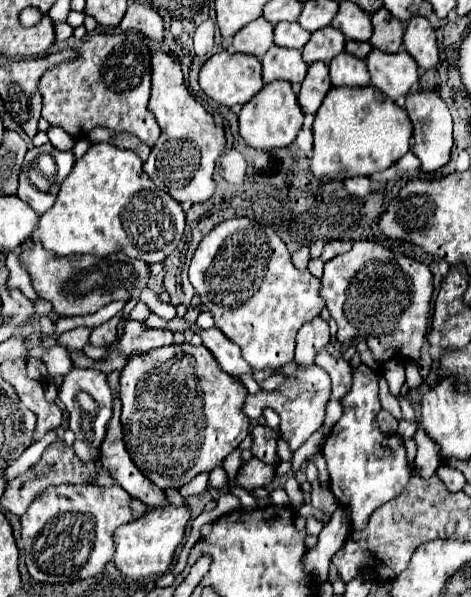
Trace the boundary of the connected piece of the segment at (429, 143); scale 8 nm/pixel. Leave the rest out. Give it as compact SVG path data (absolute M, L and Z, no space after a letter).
M417 91L407 95L407 113L409 119L413 121L413 145L411 151L419 157L421 169L423 171L437 171L441 169L449 157L451 157L451 147L453 147L453 135L451 135L451 113L445 101L437 95L437 91Z

